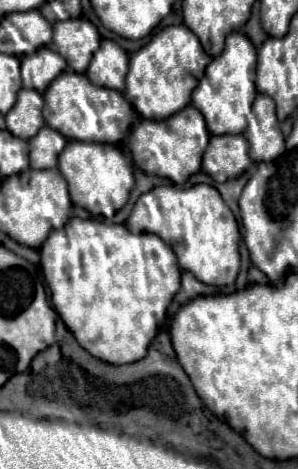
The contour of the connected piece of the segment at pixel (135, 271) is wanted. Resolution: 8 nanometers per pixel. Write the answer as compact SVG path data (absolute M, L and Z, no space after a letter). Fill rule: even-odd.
M75 217L63 229L51 231L39 253L52 304L85 351L111 365L135 363L147 355L167 307L181 287L177 257L163 239L151 233L133 235L125 224Z

